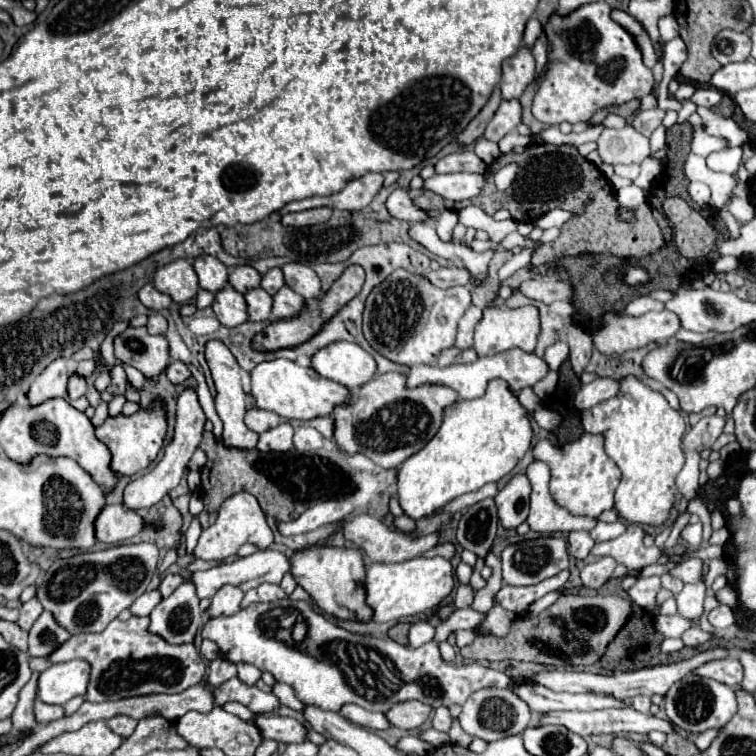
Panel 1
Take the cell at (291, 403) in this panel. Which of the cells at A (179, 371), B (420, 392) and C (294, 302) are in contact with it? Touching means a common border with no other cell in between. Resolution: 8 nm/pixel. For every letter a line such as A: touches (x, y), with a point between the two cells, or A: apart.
A: apart
B: touches (342, 404)
C: apart

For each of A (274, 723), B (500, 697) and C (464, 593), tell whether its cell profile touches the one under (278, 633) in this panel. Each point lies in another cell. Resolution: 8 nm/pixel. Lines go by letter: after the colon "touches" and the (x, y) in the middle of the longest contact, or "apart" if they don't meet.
A: apart
B: touches (503, 688)
C: touches (463, 608)

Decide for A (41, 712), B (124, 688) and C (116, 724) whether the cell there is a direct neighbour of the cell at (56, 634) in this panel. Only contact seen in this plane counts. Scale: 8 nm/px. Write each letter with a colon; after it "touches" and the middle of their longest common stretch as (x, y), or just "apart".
A: apart
B: touches (58, 646)
C: apart

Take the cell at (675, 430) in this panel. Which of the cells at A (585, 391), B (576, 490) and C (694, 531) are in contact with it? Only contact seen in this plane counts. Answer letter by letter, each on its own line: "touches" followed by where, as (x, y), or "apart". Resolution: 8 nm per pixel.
A: touches (604, 400)
B: touches (611, 459)
C: apart

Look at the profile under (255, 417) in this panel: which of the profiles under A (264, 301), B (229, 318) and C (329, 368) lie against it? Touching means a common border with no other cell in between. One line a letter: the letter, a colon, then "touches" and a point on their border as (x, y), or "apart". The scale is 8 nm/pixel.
A: apart
B: apart
C: apart

